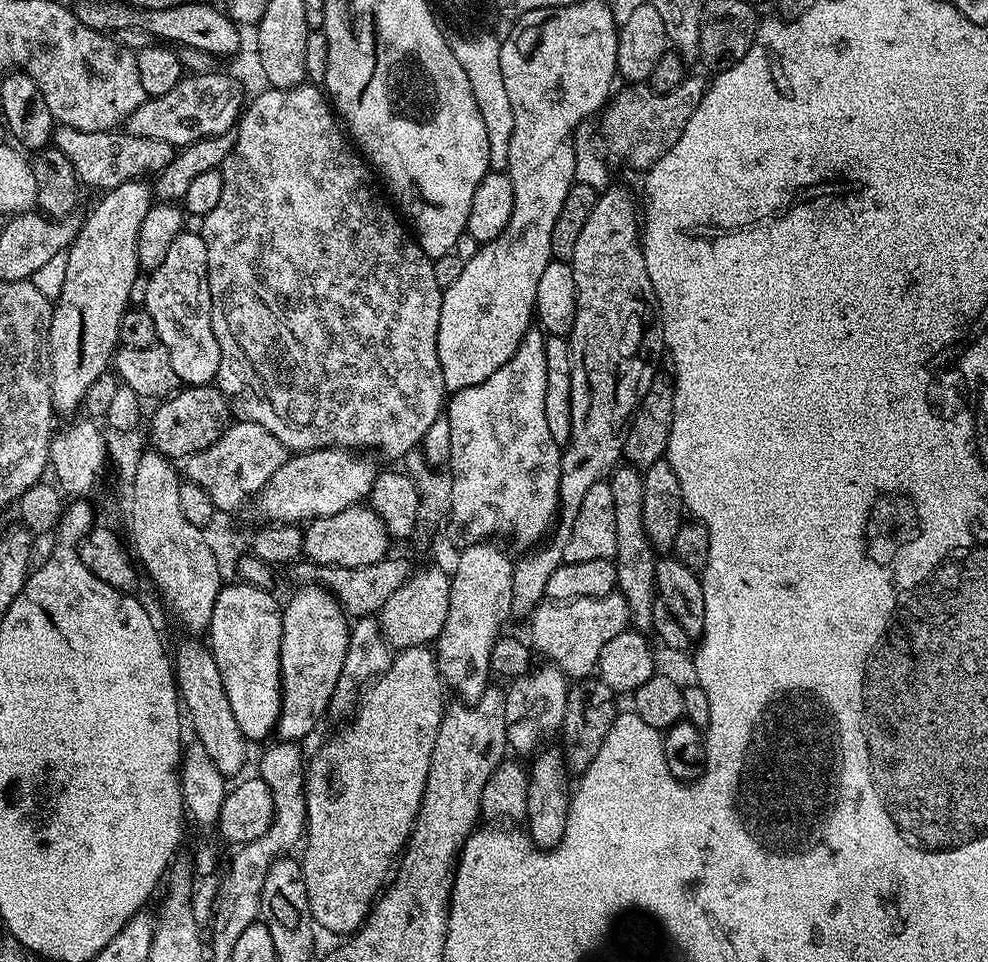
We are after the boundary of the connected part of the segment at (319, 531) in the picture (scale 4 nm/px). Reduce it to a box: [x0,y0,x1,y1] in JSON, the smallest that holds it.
[304,503,390,568]

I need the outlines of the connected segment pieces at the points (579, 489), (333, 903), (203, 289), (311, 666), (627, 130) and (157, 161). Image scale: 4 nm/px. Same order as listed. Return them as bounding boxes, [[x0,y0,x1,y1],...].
[[512,188,652,621],[302,647,446,934],[142,231,220,386],[277,585,351,741],[598,75,709,169],[51,124,174,190]]

